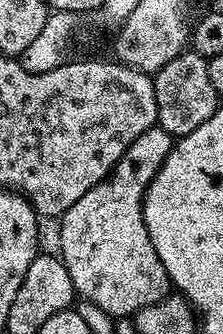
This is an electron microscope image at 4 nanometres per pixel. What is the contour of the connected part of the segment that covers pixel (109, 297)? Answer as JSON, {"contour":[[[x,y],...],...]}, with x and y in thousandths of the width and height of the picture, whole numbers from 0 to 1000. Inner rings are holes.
{"contour":[[[713,377],[655,389],[655,401],[619,401],[480,533],[439,545],[439,557],[386,569],[386,581],[368,581],[368,593],[350,593],[350,605],[332,605],[332,617],[265,650],[260,763],[296,808],[314,808],[314,844],[332,844],[345,889],[422,907],[498,952],[605,949],[619,928],[691,916],[762,883],[744,796],[726,796],[726,772],[709,772],[709,749],[691,749],[691,725],[673,725],[673,701],[655,689],[646,584],[700,530],[700,512],[744,485],[744,461],[762,461],[776,428],[762,398]]]}

